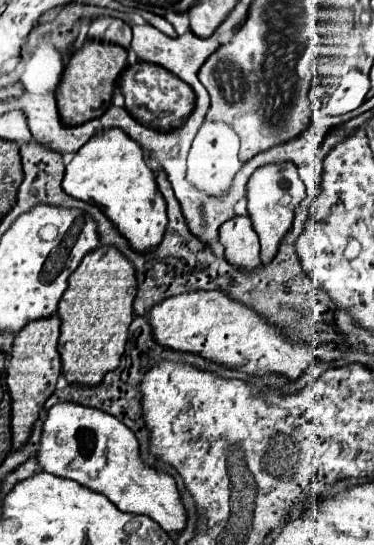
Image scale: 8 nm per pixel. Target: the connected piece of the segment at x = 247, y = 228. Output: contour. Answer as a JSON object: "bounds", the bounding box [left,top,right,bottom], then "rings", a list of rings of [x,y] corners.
{"bounds":[219,215,261,269],"rings":[[[235,215],[219,227],[219,241],[225,247],[225,259],[237,267],[253,269],[261,265],[259,239],[249,215]]]}

